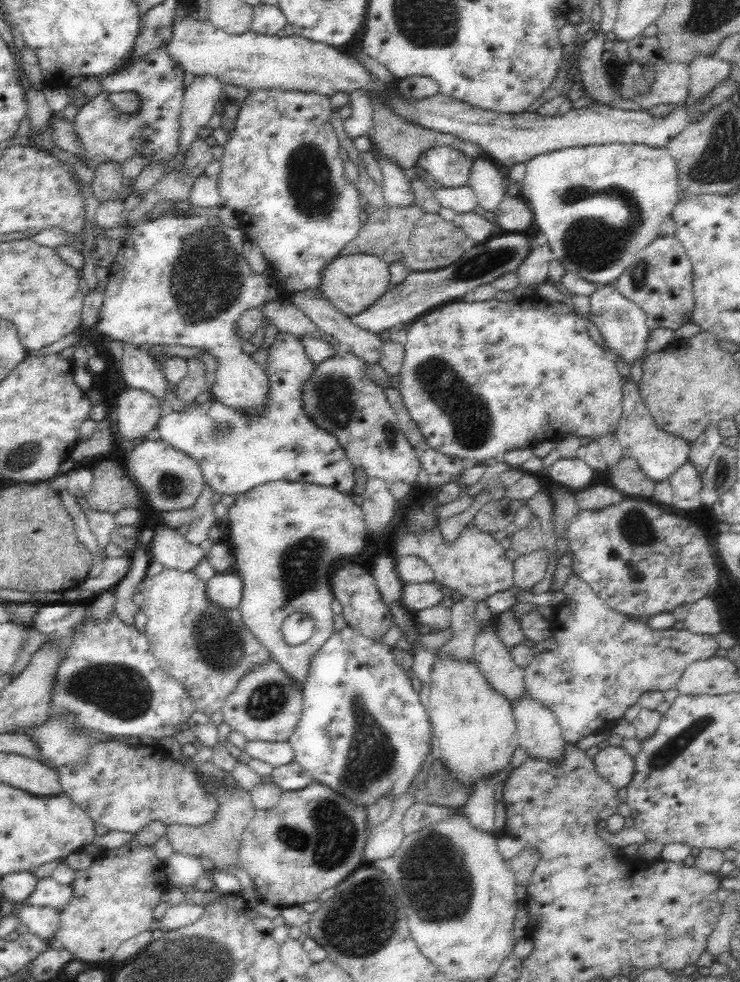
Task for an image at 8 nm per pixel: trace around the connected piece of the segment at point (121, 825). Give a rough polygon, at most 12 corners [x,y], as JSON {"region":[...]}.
{"region":[[156,742],[57,772],[108,831],[201,826],[218,799]]}

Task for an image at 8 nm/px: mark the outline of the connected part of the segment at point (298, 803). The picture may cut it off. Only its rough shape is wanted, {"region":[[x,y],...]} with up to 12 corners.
{"region":[[315,781],[256,809],[239,868],[265,903],[318,900],[360,864],[364,807]]}

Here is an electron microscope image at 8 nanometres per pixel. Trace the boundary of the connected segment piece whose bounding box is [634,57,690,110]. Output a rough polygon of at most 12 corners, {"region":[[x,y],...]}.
{"region":[[660,57],[655,83],[635,98],[640,108],[682,105],[690,98],[689,66]]}

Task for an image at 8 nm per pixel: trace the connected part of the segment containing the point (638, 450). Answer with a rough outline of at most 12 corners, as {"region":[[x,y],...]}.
{"region":[[634,381],[623,383],[615,437],[624,457],[663,481],[691,443],[659,428]]}

